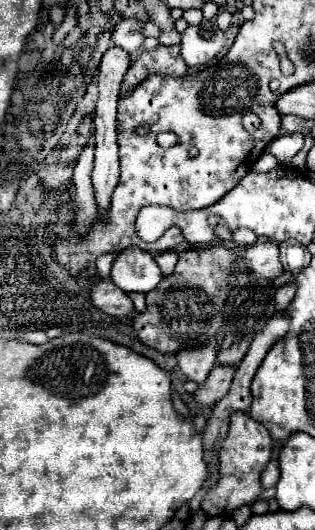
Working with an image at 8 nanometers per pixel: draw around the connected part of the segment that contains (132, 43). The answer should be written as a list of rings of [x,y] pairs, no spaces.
[[[123,18],[123,20],[115,26],[115,30],[113,30],[113,34],[111,34],[111,44],[117,46],[117,48],[123,48],[123,50],[129,52],[129,54],[137,52],[137,50],[141,48],[141,44],[143,44],[143,36],[139,34],[139,24],[137,24],[137,20],[125,20],[125,18]]]

